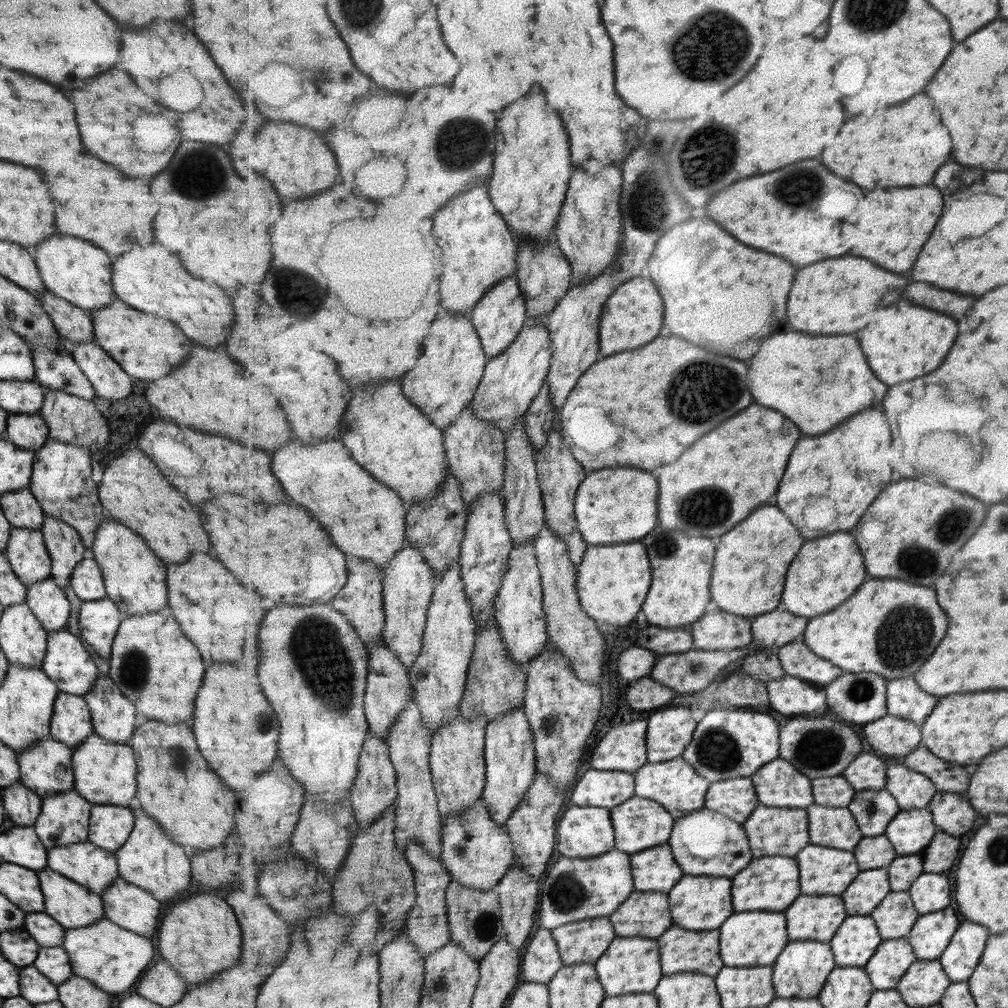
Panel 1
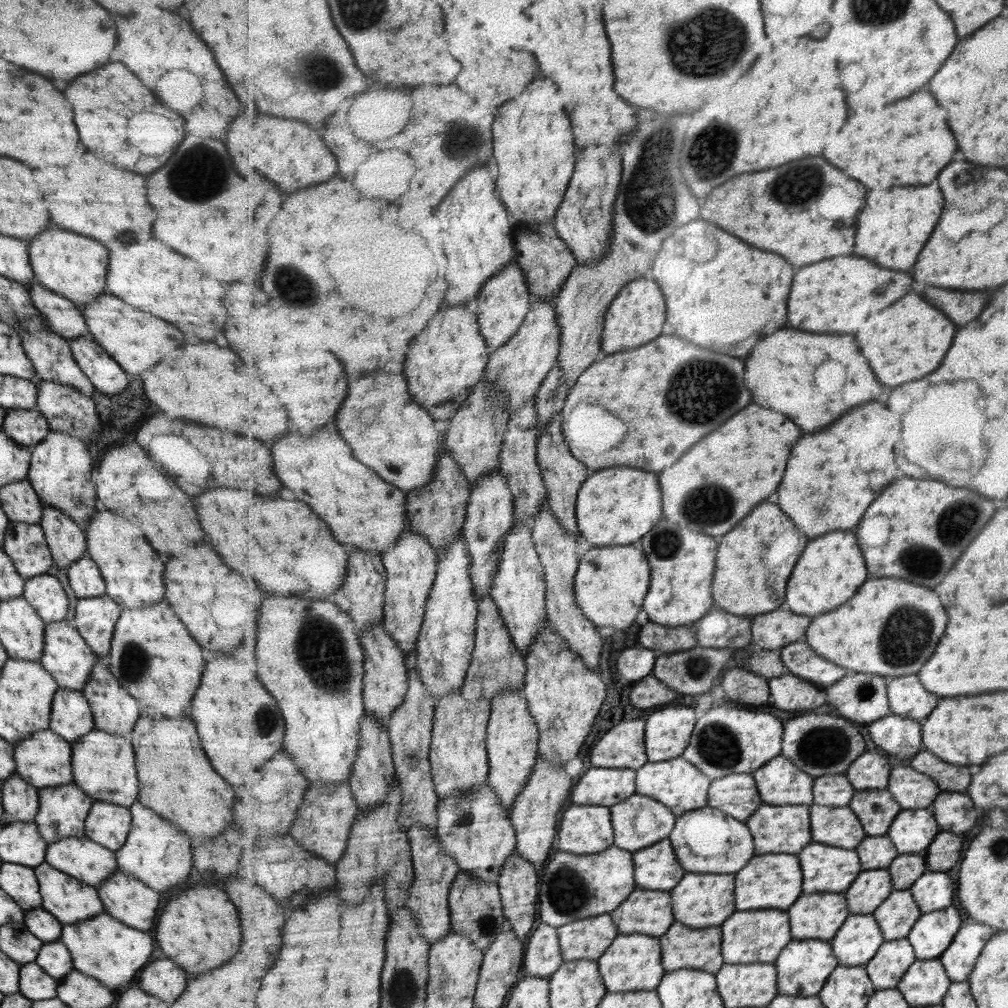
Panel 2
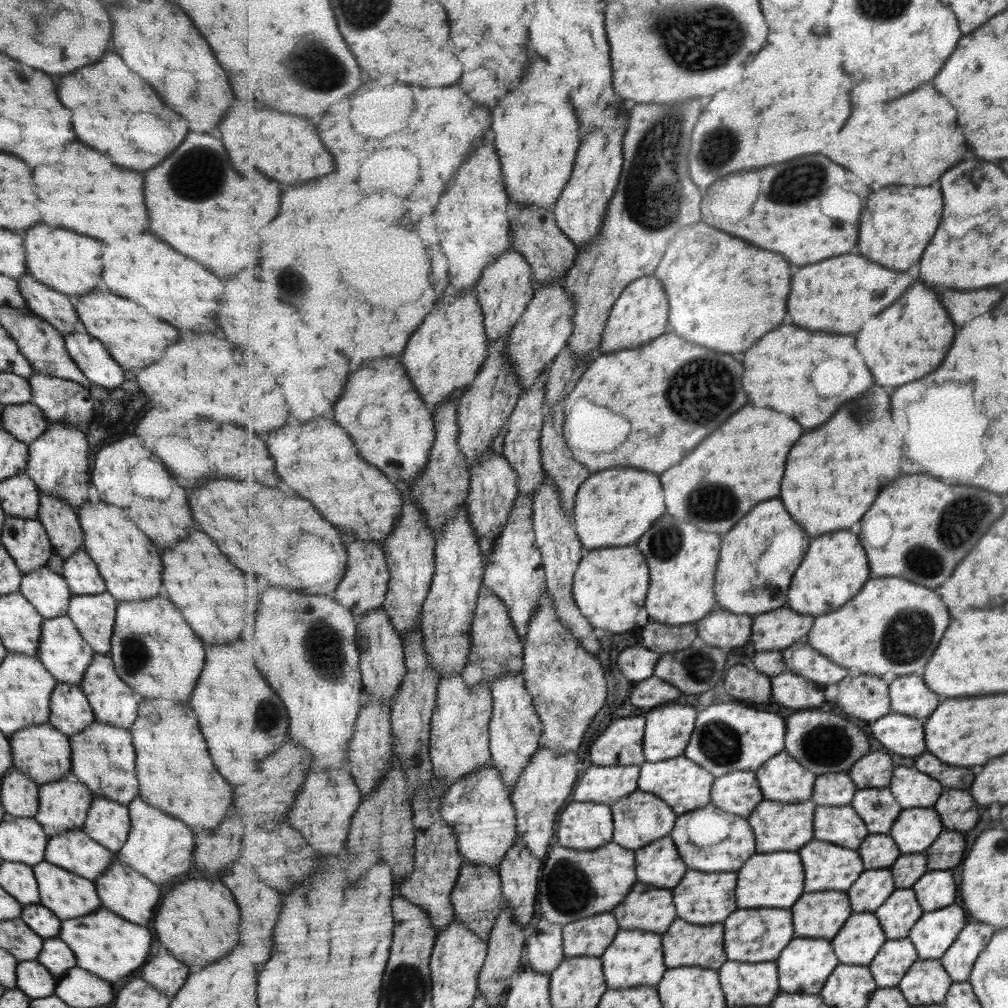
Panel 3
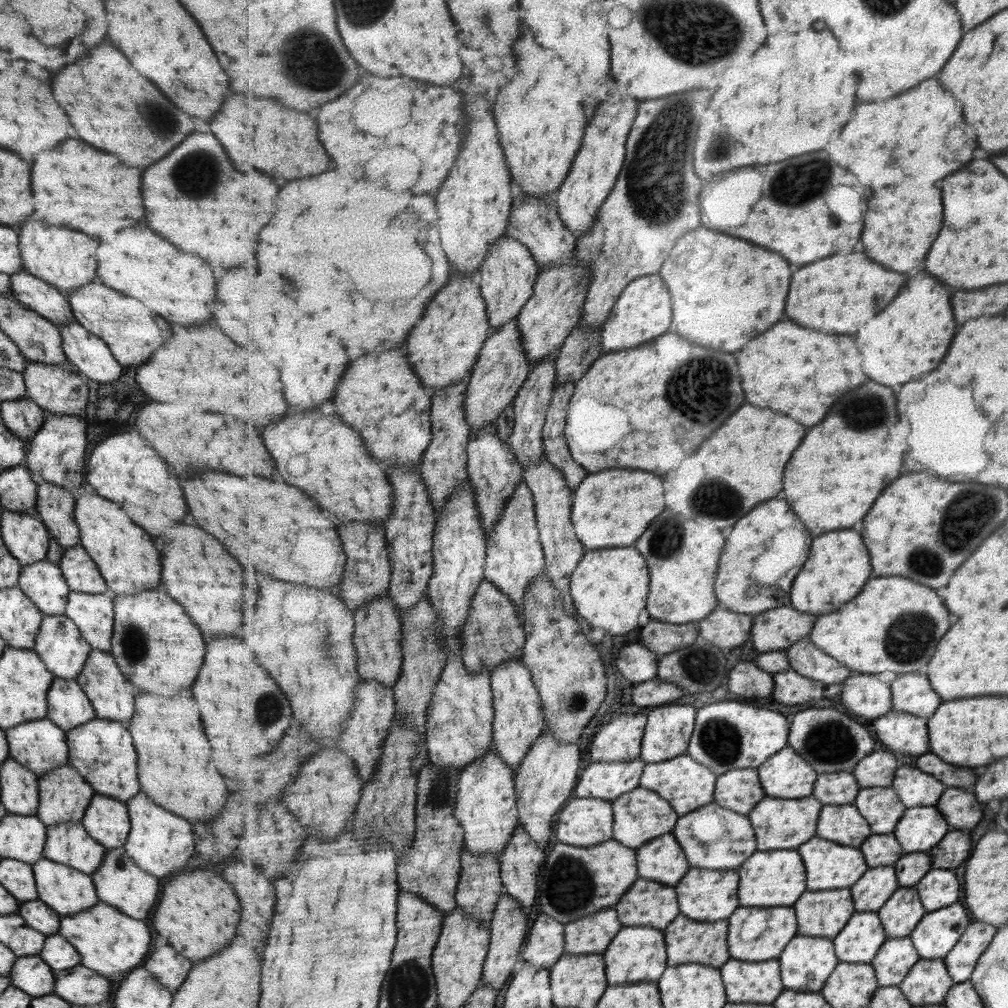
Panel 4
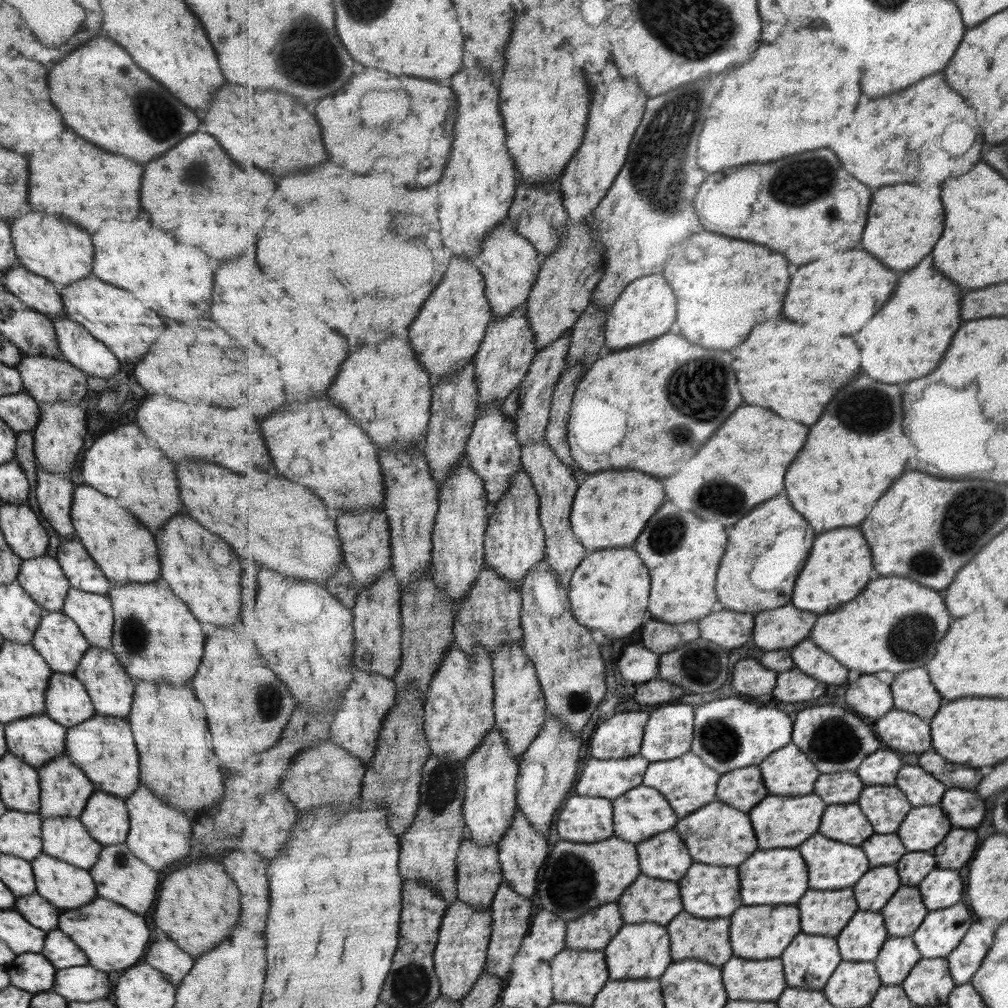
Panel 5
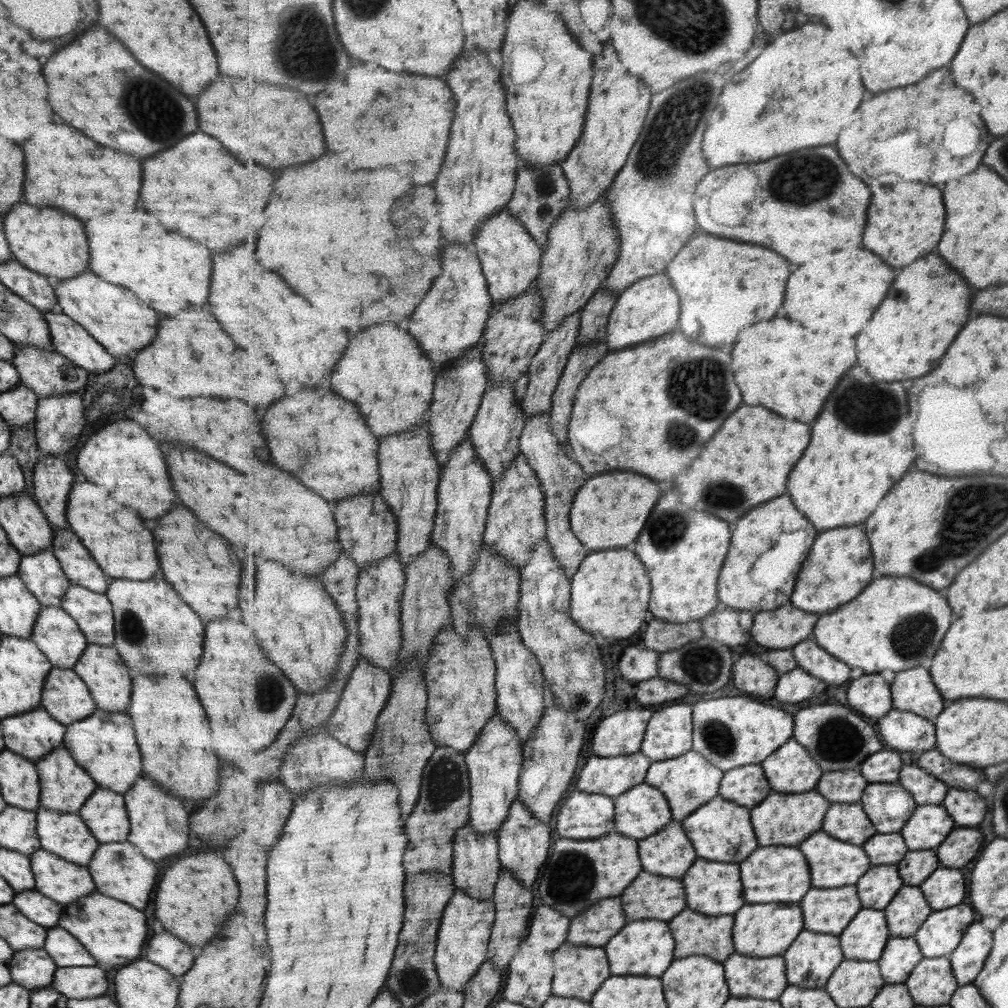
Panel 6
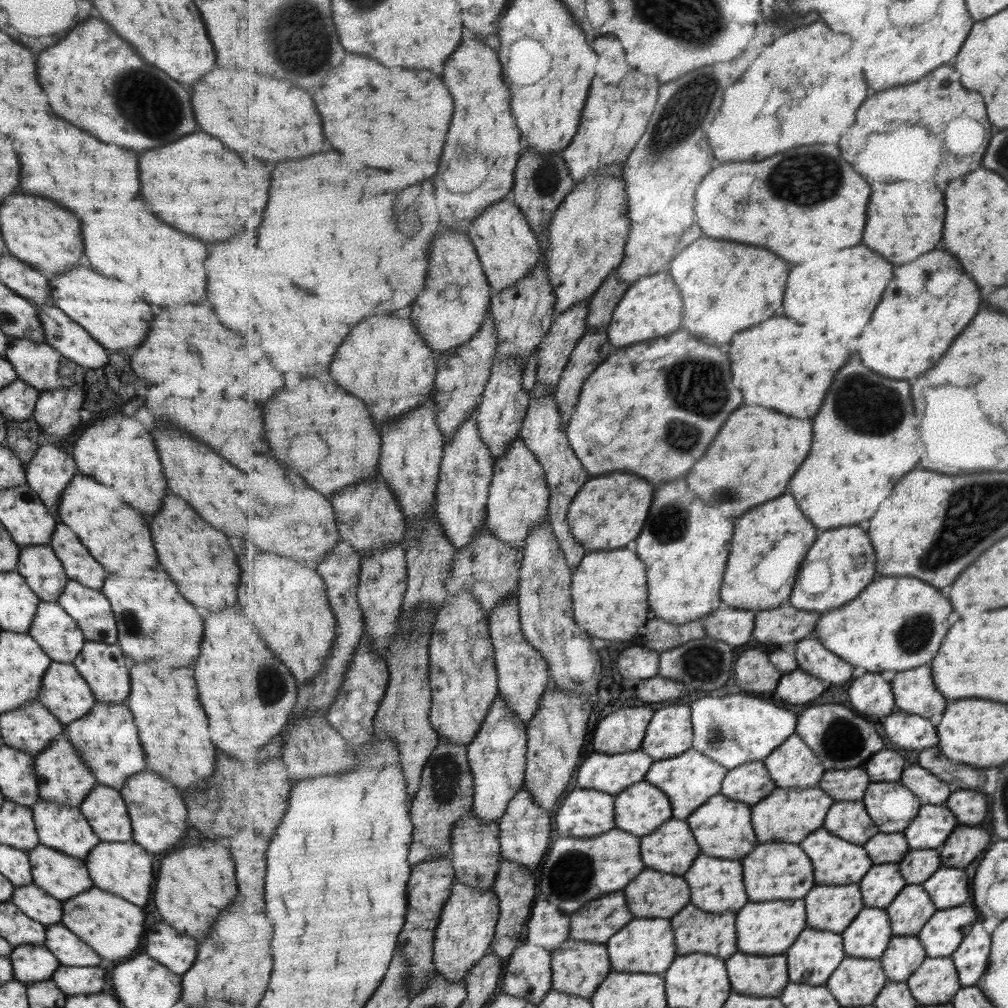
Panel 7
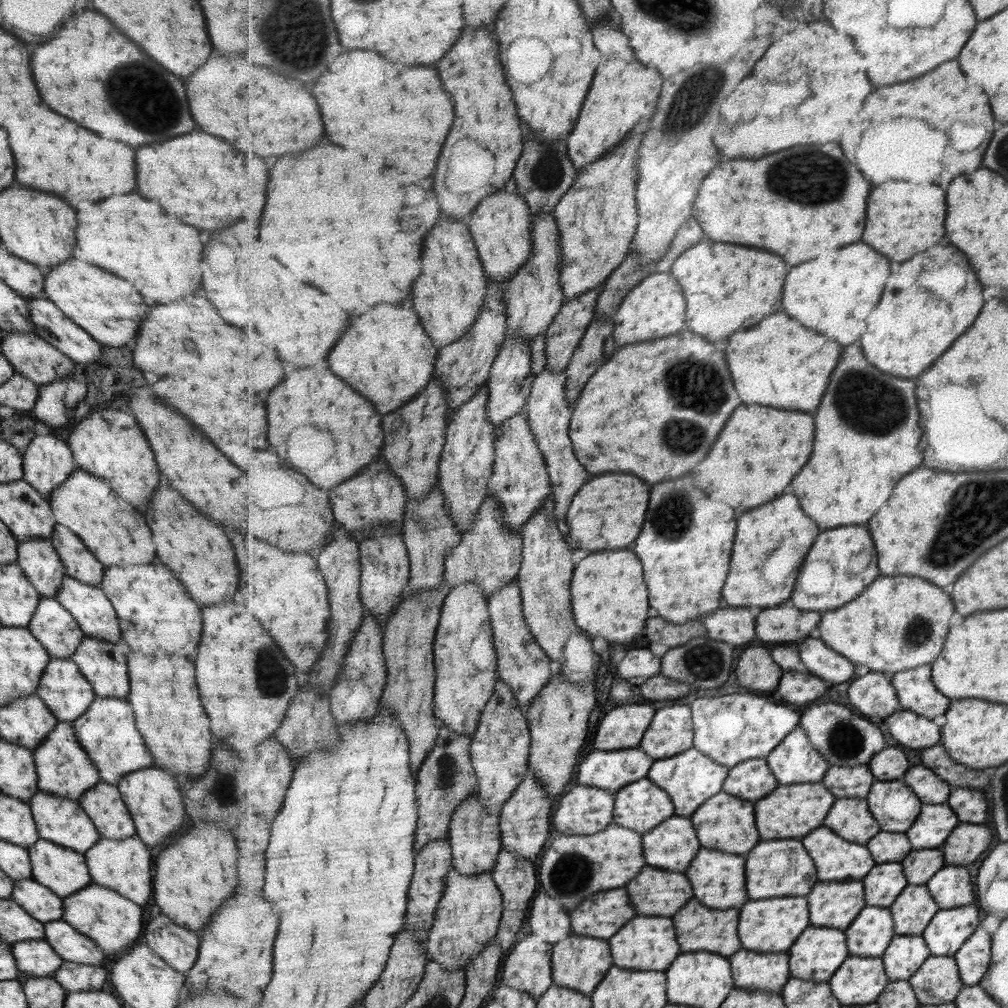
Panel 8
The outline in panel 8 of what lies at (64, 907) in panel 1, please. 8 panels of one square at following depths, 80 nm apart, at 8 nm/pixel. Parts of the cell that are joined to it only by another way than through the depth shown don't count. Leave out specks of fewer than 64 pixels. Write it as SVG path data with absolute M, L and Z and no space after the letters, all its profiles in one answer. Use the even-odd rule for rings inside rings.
M38 838L26 849L32 880L63 898L89 884L82 854Z

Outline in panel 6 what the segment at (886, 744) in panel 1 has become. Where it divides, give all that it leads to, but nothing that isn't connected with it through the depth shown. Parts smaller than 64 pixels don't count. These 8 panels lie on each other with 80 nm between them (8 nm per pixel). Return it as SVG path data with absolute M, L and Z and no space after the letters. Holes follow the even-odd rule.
M893 709L877 720L883 740L895 751L928 751L936 748L935 728L918 713Z

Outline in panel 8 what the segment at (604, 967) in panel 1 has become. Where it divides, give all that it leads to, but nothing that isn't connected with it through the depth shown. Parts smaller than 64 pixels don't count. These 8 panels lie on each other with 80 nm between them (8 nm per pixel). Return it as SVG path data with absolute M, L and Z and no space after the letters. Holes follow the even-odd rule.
M638 915L627 928L623 928L623 932L619 932L619 936L611 938L611 950L615 965L639 971L665 971L683 953L675 936L673 920L665 916Z

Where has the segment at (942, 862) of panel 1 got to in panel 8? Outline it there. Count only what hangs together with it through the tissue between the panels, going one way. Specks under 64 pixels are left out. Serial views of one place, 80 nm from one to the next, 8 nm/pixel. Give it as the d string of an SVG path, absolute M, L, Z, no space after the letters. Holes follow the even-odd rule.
M959 824L959 828L955 827L951 840L947 840L943 846L947 864L973 864L991 846L993 838L993 830L985 824Z

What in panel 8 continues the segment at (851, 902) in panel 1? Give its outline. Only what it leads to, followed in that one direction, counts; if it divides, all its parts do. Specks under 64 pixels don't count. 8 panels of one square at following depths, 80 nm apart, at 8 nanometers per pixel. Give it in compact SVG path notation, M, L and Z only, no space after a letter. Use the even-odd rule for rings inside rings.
M897 862L877 864L863 883L866 886L866 903L882 908L890 908L910 884L903 864Z

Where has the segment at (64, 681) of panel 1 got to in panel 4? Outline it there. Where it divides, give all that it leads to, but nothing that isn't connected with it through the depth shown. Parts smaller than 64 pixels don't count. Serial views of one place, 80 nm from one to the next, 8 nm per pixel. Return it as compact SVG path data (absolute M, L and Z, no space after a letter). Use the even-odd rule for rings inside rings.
M64 614L42 617L32 650L54 678L65 680L77 678L91 652L73 621Z

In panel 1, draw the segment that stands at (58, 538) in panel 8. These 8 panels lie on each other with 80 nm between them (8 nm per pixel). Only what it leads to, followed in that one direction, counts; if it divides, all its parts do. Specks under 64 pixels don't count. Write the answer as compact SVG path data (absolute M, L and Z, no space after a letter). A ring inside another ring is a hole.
M83 558L75 565L70 576L70 587L82 602L106 597L104 580L93 558Z

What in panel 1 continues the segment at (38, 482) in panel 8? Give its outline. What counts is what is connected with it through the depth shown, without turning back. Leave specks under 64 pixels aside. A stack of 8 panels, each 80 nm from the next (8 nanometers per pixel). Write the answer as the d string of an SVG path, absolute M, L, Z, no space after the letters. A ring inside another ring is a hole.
M44 516L40 531L50 558L50 579L61 590L69 588L75 565L85 558L82 540L69 524L50 516Z

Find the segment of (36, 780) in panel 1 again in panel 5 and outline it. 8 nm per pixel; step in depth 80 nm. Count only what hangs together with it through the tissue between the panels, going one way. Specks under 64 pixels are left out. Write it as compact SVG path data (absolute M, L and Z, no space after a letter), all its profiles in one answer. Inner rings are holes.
M44 713L8 722L4 725L6 752L31 768L41 768L65 754L65 731Z

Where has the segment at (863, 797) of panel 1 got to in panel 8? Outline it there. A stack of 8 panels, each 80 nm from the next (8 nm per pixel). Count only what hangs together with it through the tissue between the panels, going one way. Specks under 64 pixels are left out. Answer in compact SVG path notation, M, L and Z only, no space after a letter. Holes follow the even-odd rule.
M876 780L866 799L887 832L907 833L922 811L922 799L904 780Z

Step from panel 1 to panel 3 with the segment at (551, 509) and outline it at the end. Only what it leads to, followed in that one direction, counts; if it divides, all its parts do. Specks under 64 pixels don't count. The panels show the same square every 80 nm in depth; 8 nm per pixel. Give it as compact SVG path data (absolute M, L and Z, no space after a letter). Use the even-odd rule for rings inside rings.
M564 402L551 407L551 409L546 412L541 438L542 463L546 476L548 476L548 478L552 478L558 486L561 499L563 499L563 508L566 510L566 513L569 516L574 516L573 510L575 510L575 496L577 496L577 492L579 492L581 484L591 476L591 470L573 458L571 448L569 448L566 437L564 436L565 422L566 413Z

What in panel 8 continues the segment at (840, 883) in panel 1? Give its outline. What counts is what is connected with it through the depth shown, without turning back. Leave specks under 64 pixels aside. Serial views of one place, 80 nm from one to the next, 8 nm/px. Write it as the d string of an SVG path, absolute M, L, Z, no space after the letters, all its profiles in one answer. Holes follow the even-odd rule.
M827 826L811 832L803 842L811 856L815 856L815 864L819 864L819 880L823 882L859 881L870 875L878 864L867 845L849 842Z

